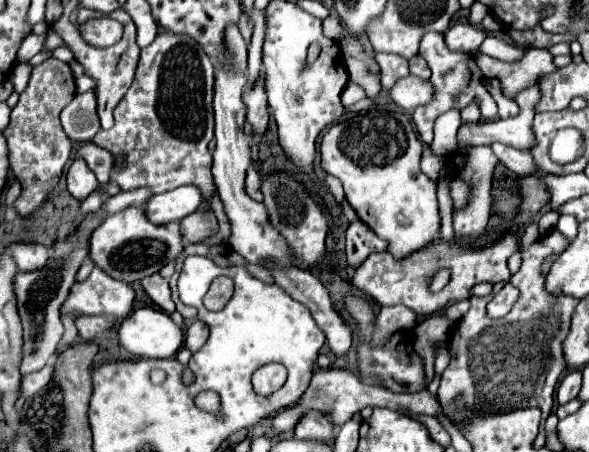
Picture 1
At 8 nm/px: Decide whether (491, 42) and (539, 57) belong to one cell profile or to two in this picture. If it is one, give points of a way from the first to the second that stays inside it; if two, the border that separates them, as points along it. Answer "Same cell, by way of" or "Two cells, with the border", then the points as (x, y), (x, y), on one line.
Two cells, with the border (479, 53), (491, 56), (492, 58), (497, 58), (498, 60), (507, 63), (512, 63), (513, 61), (520, 60), (520, 58), (524, 55), (524, 49)

